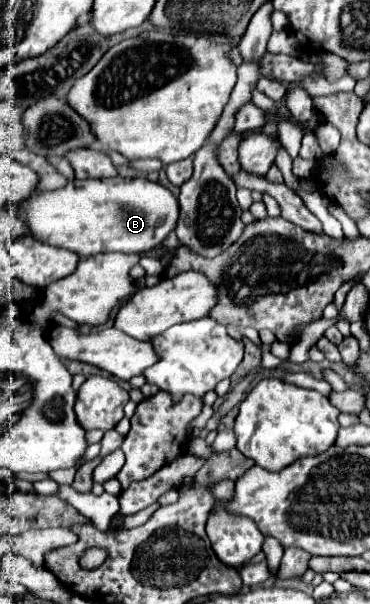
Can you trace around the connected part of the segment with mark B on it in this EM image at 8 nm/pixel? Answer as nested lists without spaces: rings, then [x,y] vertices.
[[[110,177],[110,179],[88,179],[88,181],[70,181],[66,187],[56,191],[42,191],[28,201],[22,203],[20,217],[26,221],[30,235],[40,237],[48,245],[66,247],[82,257],[90,257],[94,253],[118,251],[118,253],[146,253],[158,247],[178,223],[180,205],[170,189],[160,183],[154,183],[146,177]]]

